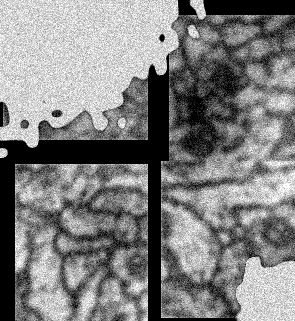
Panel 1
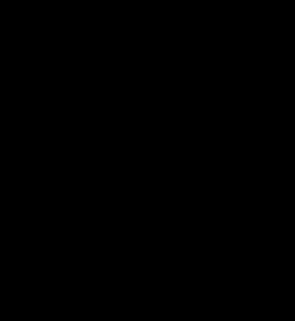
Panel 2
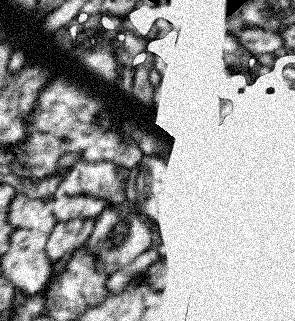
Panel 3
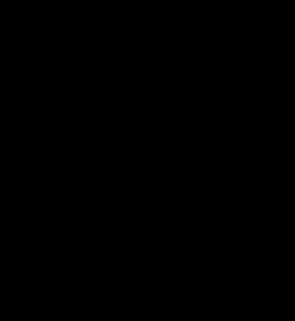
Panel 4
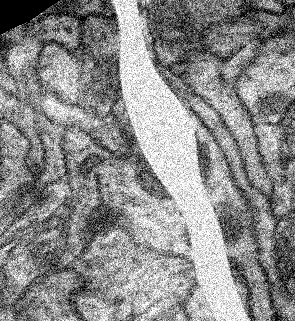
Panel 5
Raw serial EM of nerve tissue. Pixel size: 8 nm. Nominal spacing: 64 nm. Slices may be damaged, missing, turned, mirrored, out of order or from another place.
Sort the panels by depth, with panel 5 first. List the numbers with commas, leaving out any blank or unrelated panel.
5, 1, 3

